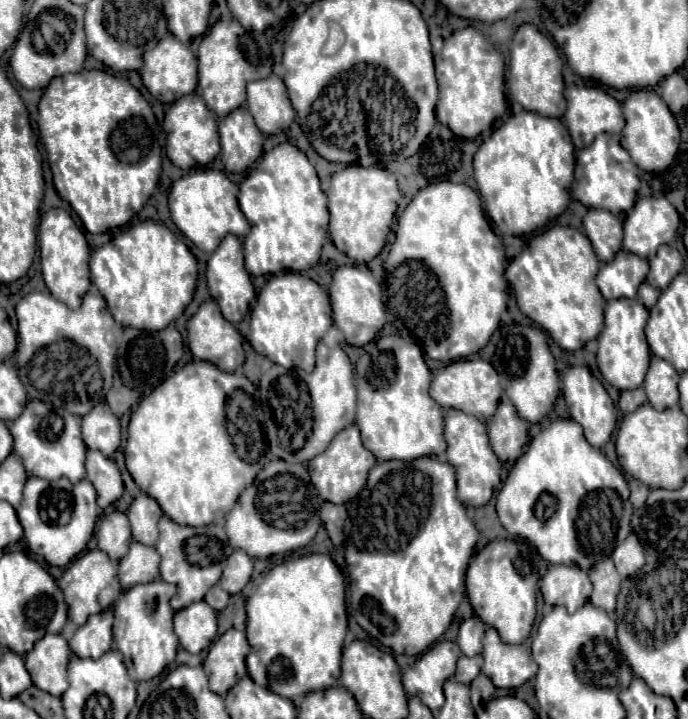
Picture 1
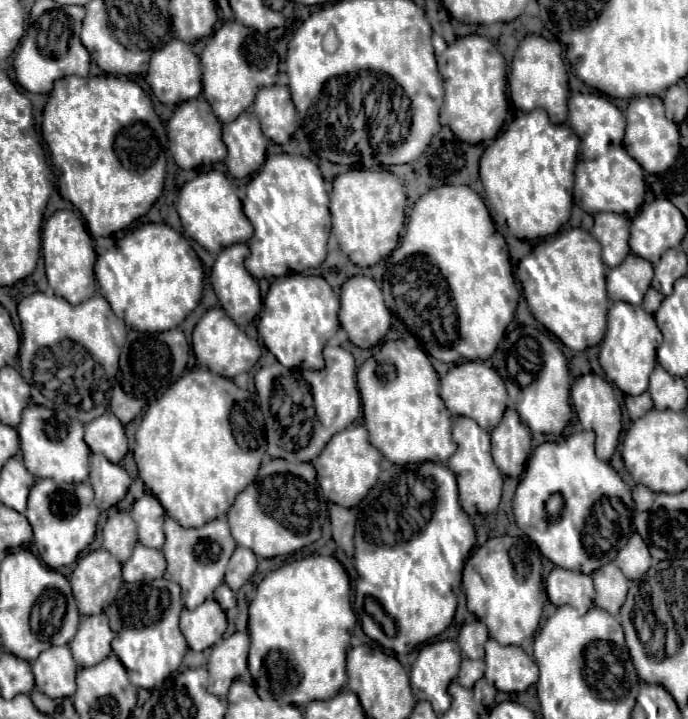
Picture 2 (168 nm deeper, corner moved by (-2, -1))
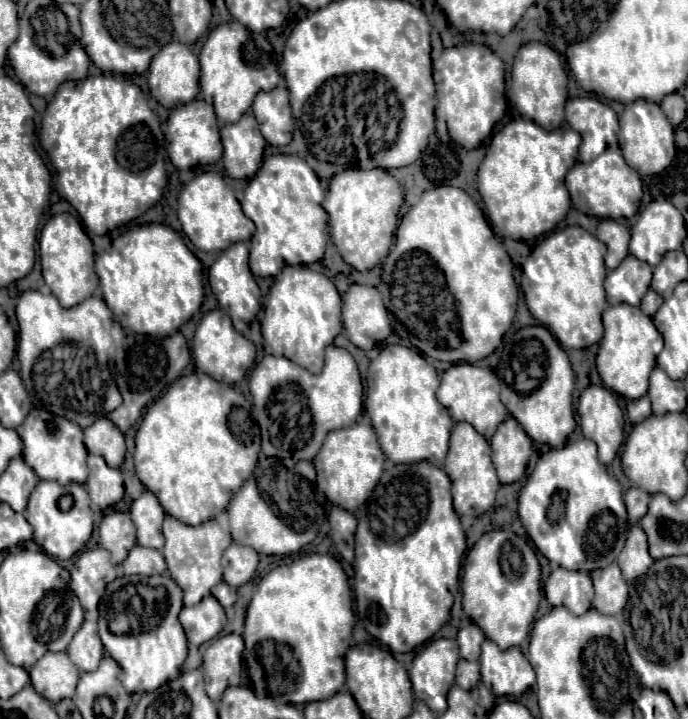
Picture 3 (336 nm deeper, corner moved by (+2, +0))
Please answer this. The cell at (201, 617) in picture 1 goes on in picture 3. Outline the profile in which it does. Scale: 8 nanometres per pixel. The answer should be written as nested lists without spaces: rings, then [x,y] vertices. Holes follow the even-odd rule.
[[[205,596],[199,604],[183,608],[179,614],[179,620],[185,628],[189,644],[201,646],[209,640],[213,640],[225,626],[225,610],[213,596]]]

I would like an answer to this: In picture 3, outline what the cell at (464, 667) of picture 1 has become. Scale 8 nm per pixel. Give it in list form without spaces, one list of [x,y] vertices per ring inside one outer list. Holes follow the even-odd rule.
[[[459,660],[457,662],[457,680],[455,684],[463,690],[471,690],[479,682],[479,662],[469,662],[469,660]]]

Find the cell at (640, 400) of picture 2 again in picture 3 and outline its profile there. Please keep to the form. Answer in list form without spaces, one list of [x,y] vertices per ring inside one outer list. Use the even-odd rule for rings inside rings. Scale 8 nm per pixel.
[[[647,396],[639,398],[639,400],[629,400],[627,402],[627,416],[633,424],[639,424],[641,420],[651,416],[651,402]]]

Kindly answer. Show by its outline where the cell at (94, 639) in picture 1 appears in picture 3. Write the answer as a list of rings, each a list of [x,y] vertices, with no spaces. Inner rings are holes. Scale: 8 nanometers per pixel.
[[[95,620],[83,622],[67,648],[67,654],[81,672],[93,672],[97,668],[103,658],[103,644],[99,640]]]

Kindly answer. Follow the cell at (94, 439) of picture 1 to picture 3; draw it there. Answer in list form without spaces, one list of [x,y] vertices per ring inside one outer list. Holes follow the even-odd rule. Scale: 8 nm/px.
[[[101,418],[93,426],[85,428],[85,446],[91,454],[105,456],[113,468],[119,468],[125,458],[125,438],[107,418]]]

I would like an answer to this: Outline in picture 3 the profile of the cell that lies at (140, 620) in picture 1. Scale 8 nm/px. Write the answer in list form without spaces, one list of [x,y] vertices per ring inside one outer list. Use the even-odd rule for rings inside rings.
[[[159,574],[147,578],[147,584],[143,586],[145,592],[125,592],[113,590],[105,596],[105,602],[99,610],[99,636],[105,646],[105,650],[113,656],[113,660],[121,666],[121,684],[129,692],[155,692],[161,684],[175,680],[181,672],[181,664],[187,658],[187,638],[179,622],[179,610],[183,606],[183,592],[179,584],[169,574]],[[123,606],[129,608],[125,626],[127,628],[113,628],[111,622],[117,618],[115,614],[123,610]]]

